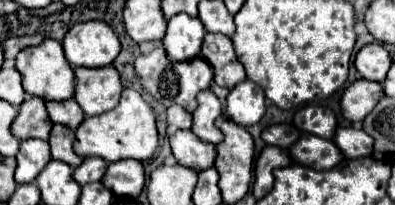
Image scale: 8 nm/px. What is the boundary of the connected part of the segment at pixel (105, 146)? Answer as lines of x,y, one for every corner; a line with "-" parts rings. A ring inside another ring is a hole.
125,88
121,94
121,102
117,108
103,112
99,116
85,118
81,126
75,132
75,152
79,156
99,156
107,162
117,162
123,158
135,158
135,160
147,160
157,150
159,138
157,138
157,126
155,126
155,114
151,106
143,100
143,96
131,88

